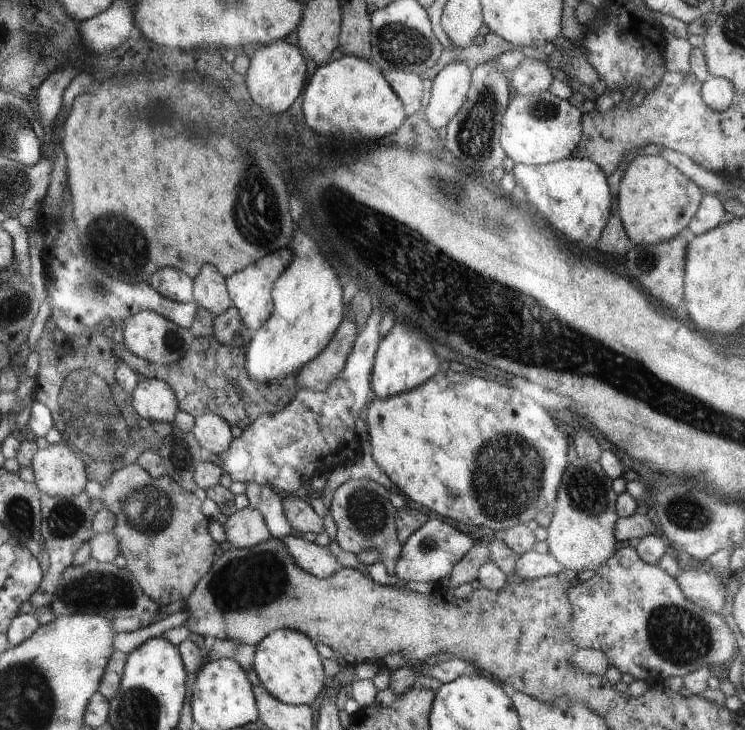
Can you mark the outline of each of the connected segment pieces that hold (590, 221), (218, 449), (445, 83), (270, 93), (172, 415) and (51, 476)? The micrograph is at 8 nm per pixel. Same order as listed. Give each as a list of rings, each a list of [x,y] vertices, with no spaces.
[[[569,157],[546,165],[511,163],[517,183],[524,187],[528,202],[534,211],[546,220],[554,230],[564,234],[572,242],[580,242],[586,252],[596,248],[609,223],[612,194],[606,182],[606,174],[600,165],[586,158]]]
[[[210,412],[198,418],[194,433],[202,448],[216,455],[224,453],[233,440],[229,424],[220,416]]]
[[[456,61],[436,74],[430,103],[425,111],[427,122],[432,128],[439,130],[447,126],[460,111],[470,89],[471,72],[471,65]]]
[[[279,39],[270,45],[258,47],[250,59],[250,68],[246,74],[246,87],[252,101],[261,109],[270,110],[274,114],[288,110],[292,102],[300,96],[304,82],[306,82],[308,64],[302,52],[284,39]]]
[[[144,379],[138,389],[133,393],[133,406],[137,412],[146,419],[162,423],[175,424],[176,414],[181,411],[180,400],[170,384],[159,379]]]
[[[68,443],[49,444],[40,449],[31,466],[39,488],[53,496],[82,495],[91,479],[88,462]]]

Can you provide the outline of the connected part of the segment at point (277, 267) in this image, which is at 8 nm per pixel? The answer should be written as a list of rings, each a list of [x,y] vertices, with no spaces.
[[[282,248],[227,278],[226,285],[229,286],[229,296],[232,298],[233,307],[238,310],[242,321],[252,332],[258,331],[258,328],[261,328],[272,315],[271,291],[274,282],[286,271],[286,268],[289,268],[292,256],[294,254],[288,248]]]

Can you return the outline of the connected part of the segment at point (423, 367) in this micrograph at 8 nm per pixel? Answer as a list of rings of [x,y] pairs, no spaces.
[[[394,326],[389,334],[381,340],[376,353],[373,371],[373,392],[376,399],[386,399],[413,391],[429,382],[438,373],[438,360],[428,344],[428,340],[406,326]]]

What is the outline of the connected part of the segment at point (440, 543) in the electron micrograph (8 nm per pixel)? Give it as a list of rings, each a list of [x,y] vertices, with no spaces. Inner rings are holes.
[[[430,518],[418,528],[403,545],[396,564],[396,576],[404,584],[408,581],[431,582],[439,587],[440,580],[451,574],[453,567],[478,543],[470,532],[462,532],[454,520],[438,520]]]

